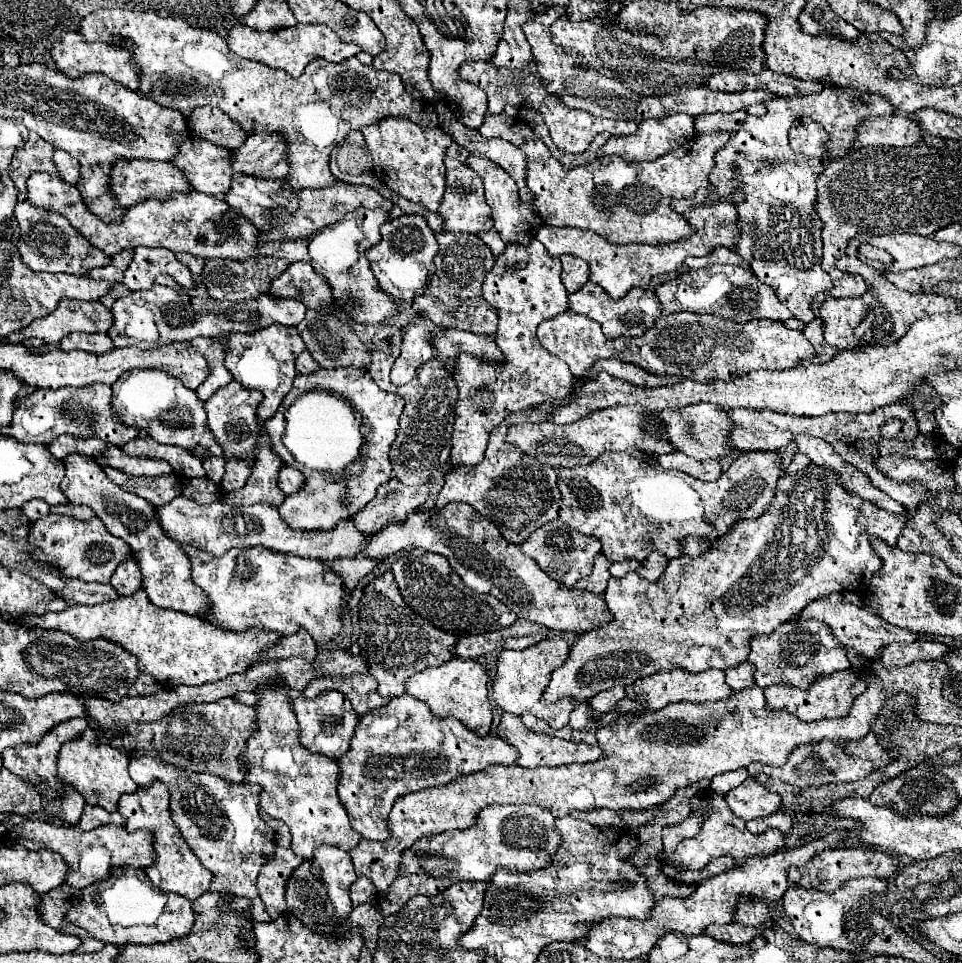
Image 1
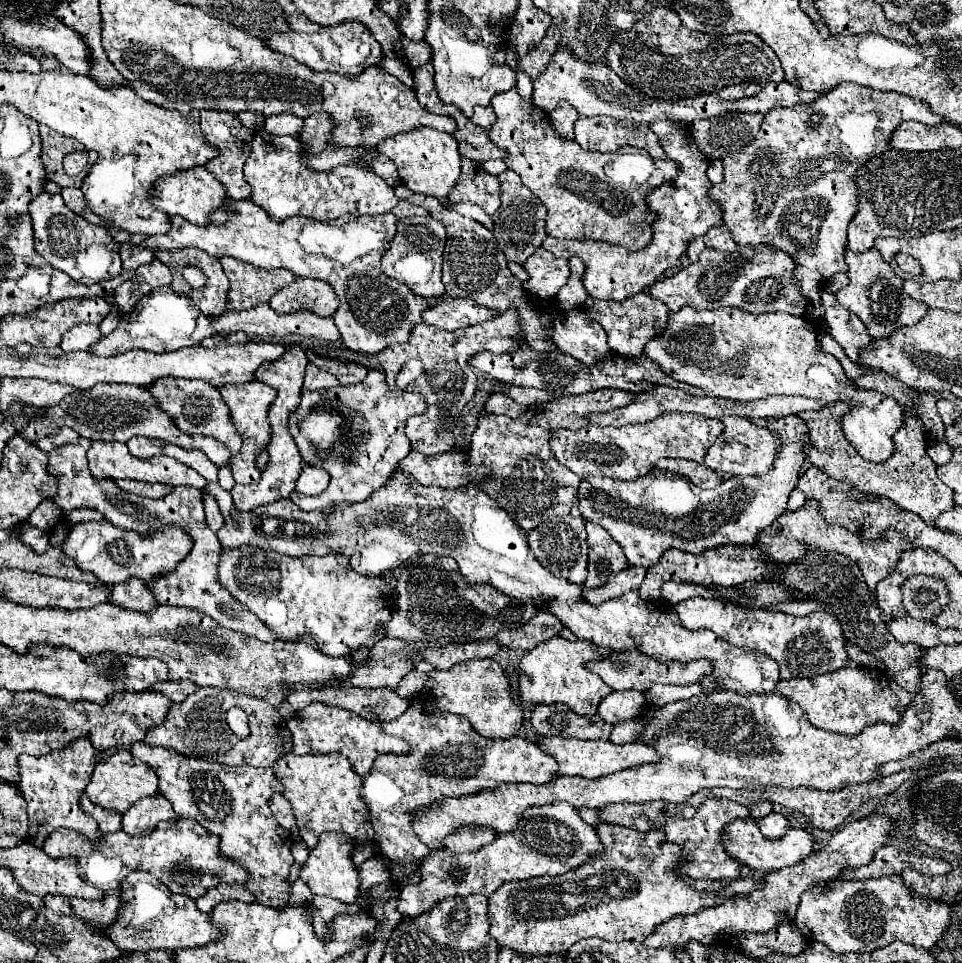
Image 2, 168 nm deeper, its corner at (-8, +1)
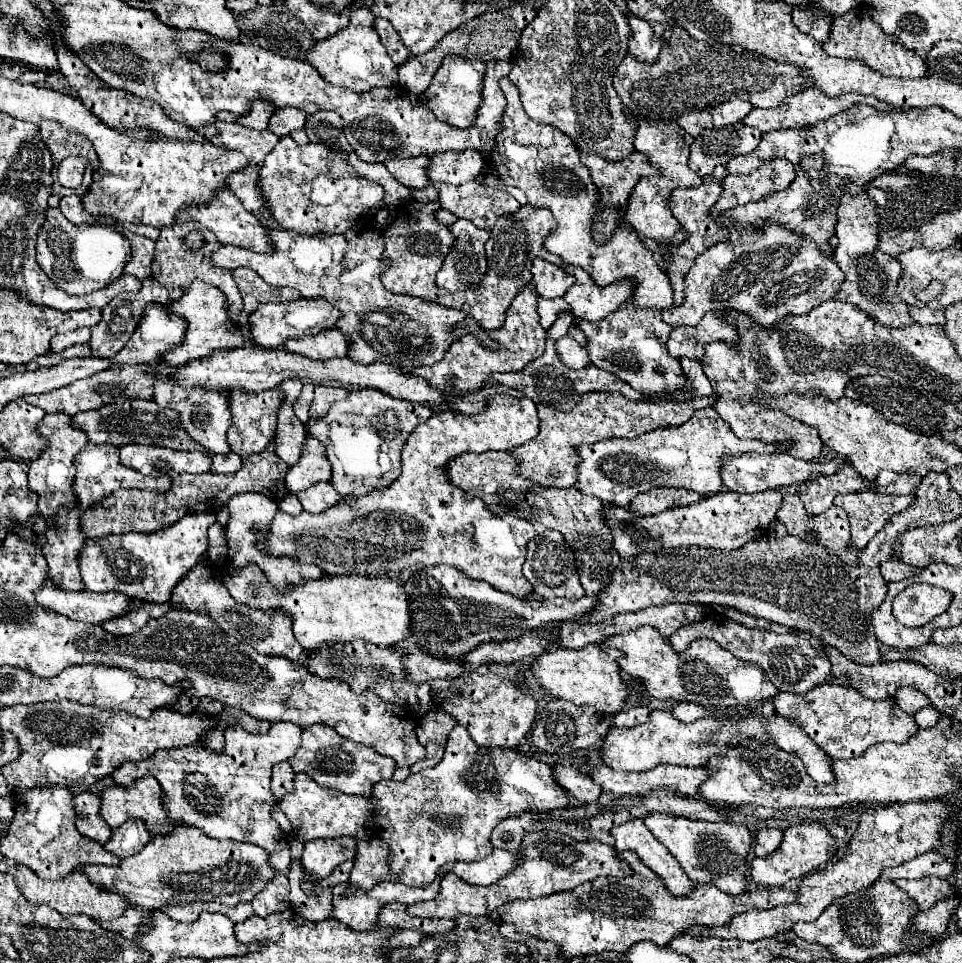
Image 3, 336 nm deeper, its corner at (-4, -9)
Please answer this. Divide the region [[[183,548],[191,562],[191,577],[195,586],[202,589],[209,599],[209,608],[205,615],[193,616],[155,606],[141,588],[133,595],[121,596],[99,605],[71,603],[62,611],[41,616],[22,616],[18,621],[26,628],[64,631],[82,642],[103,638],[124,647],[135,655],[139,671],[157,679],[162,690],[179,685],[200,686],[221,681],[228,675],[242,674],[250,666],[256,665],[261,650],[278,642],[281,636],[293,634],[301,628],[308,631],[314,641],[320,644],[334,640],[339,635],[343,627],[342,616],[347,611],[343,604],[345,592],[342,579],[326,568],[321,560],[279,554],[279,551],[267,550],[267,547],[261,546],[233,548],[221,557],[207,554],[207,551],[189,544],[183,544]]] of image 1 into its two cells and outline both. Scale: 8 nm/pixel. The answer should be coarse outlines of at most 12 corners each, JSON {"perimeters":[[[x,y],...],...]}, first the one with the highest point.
{"perimeters":[[[183,544],[229,631],[334,640],[342,579],[267,547],[221,557]],[[143,588],[22,616],[103,638],[162,690],[242,674],[278,633],[229,631],[155,606]]]}

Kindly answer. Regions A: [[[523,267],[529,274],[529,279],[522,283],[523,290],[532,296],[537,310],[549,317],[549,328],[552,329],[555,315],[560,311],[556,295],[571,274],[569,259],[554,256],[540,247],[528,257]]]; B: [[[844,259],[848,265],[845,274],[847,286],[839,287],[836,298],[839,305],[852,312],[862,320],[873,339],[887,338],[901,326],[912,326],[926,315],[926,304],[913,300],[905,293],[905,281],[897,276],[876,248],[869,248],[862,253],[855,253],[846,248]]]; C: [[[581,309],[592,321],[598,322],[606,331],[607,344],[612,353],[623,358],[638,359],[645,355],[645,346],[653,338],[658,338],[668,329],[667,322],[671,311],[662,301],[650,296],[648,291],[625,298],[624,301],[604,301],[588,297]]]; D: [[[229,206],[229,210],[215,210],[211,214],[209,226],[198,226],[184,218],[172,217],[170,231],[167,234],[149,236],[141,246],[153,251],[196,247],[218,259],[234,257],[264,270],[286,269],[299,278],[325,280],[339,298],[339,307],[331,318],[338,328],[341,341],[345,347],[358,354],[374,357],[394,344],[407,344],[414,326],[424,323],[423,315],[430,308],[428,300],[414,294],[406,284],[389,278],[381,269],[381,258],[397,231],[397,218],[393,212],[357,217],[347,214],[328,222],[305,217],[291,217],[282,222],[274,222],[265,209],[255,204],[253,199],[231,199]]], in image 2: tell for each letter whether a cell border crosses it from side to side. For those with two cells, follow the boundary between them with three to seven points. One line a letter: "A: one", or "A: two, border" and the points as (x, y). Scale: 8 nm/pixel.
A: one
B: one
C: one
D: one

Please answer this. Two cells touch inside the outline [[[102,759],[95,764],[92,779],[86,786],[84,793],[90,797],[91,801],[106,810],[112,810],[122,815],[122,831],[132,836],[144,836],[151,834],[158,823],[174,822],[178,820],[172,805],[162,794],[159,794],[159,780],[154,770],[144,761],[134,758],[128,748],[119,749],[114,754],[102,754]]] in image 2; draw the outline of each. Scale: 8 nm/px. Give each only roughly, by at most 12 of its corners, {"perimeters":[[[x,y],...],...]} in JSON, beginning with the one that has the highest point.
{"perimeters":[[[128,748],[102,754],[84,793],[123,815],[159,794],[159,780]],[[162,794],[137,800],[122,815],[122,831],[151,834],[178,820]]]}

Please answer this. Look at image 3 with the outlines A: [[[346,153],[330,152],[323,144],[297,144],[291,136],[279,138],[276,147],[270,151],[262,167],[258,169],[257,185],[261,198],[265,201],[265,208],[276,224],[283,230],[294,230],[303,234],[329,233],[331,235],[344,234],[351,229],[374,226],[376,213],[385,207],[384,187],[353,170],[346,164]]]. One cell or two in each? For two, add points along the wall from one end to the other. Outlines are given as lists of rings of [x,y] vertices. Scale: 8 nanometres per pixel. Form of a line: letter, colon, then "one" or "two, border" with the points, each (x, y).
A: one

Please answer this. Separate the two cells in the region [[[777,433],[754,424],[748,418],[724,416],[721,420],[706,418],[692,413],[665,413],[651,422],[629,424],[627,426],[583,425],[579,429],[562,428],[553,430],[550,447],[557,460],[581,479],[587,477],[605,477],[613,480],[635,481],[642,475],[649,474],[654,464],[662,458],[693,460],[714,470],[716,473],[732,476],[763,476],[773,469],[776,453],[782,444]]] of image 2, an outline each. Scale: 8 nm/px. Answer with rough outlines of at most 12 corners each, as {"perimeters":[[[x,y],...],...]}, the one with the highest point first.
{"perimeters":[[[665,413],[627,426],[553,430],[581,479],[635,481],[662,458],[705,457],[723,423]],[[724,416],[705,466],[763,476],[782,444],[748,418]]]}

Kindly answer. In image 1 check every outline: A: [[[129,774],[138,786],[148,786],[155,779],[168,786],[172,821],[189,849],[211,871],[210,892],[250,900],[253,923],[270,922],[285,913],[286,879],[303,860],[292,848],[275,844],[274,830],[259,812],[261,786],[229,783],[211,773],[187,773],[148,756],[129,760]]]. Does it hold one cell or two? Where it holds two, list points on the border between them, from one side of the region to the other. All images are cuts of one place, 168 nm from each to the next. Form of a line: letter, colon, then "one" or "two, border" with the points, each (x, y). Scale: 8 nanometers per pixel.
A: two, border (275, 844), (273, 851), (260, 866), (256, 877), (258, 896), (271, 919)

